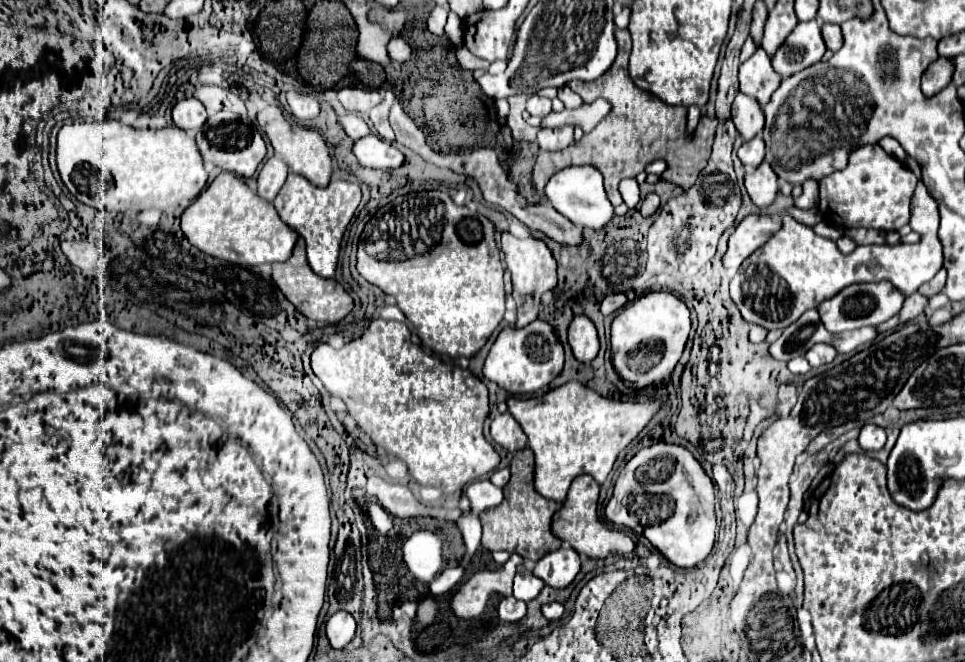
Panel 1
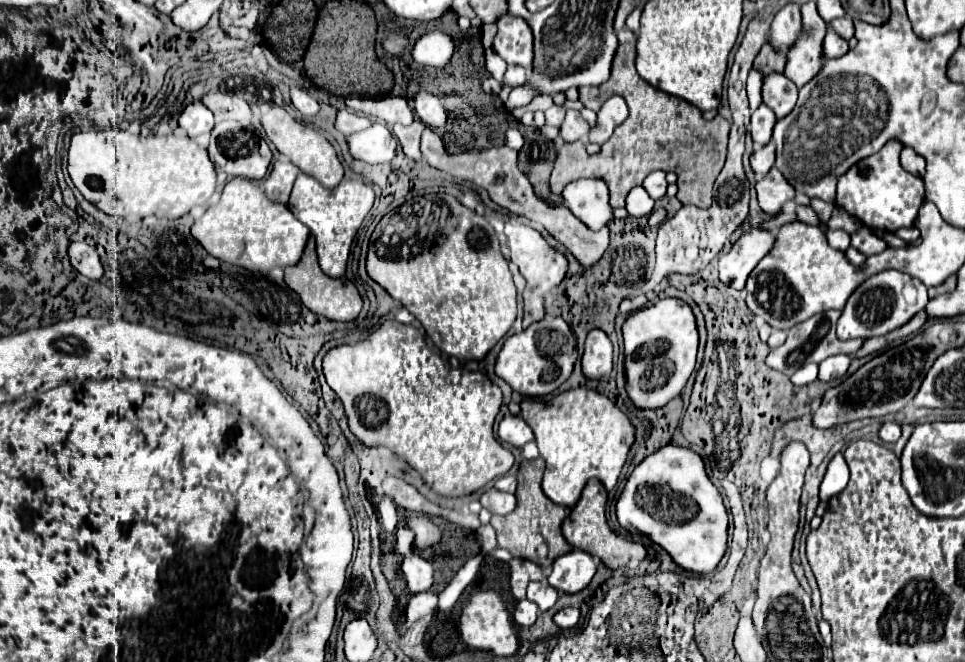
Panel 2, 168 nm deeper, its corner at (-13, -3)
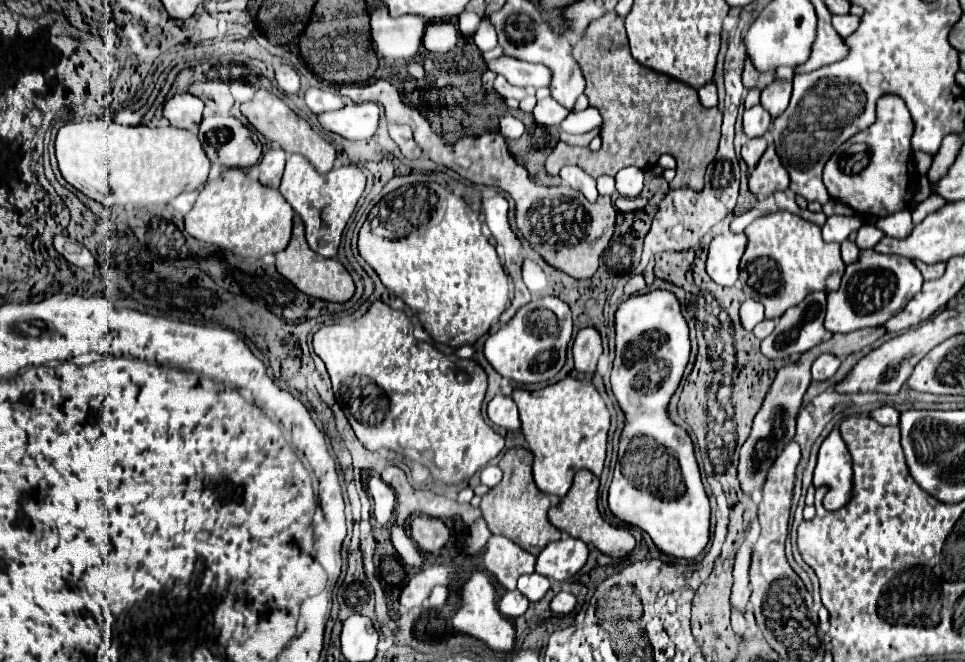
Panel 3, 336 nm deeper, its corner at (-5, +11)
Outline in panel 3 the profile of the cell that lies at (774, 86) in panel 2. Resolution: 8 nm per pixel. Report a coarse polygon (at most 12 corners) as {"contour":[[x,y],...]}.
{"contour":[[775,80],[761,92],[761,106],[775,120],[787,110],[791,82]]}

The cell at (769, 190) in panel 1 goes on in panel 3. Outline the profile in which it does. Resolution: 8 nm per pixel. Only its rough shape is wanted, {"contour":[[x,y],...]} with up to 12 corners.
{"contour":[[769,144],[749,176],[757,200],[789,188],[789,174]]}

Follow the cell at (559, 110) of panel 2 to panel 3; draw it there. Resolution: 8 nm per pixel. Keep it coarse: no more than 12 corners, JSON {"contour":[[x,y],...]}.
{"contour":[[551,96],[533,110],[537,124],[559,126],[569,116]]}

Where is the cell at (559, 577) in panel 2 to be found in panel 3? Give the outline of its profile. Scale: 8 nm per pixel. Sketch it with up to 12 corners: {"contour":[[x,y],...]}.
{"contour":[[563,536],[537,556],[535,572],[563,582],[583,568],[585,542]]}

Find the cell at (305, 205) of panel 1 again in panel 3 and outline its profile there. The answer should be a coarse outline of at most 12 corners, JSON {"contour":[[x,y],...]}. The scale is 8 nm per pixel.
{"contour":[[291,154],[279,190],[311,250],[337,254],[365,190],[359,168],[323,176]]}

